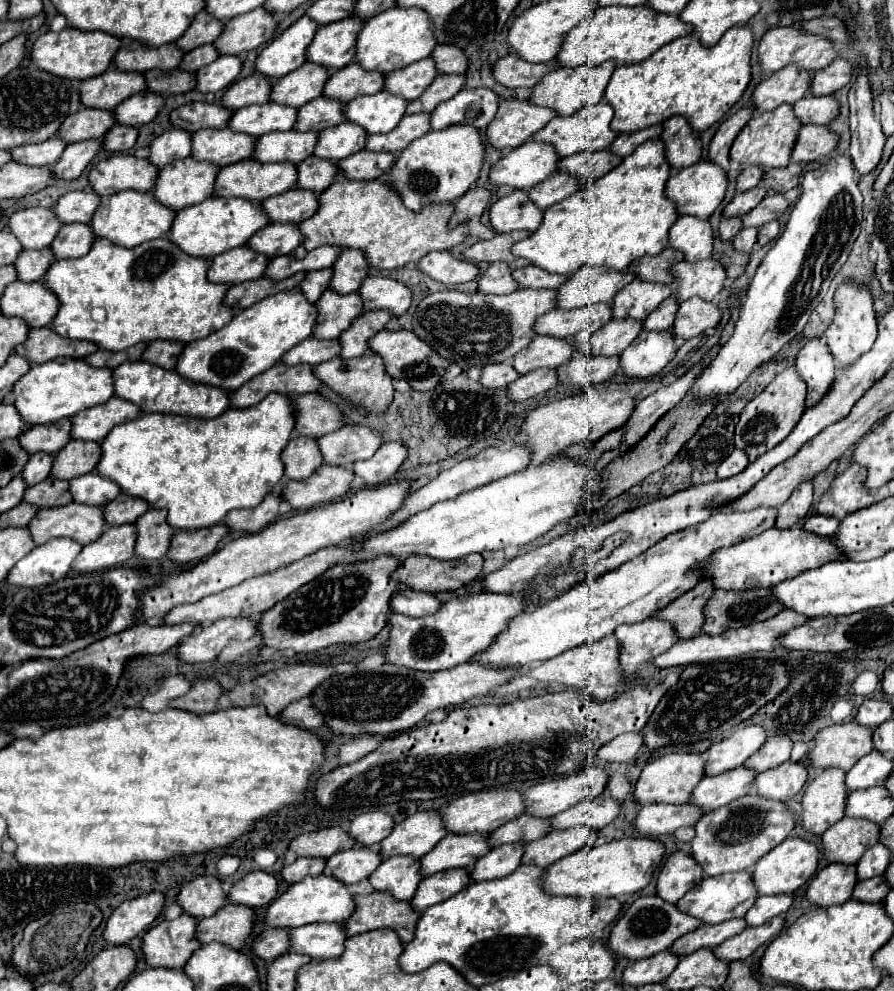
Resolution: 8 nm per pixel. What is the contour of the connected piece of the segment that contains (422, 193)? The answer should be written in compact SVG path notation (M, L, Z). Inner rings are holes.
M454 125L440 131L430 131L398 155L396 167L390 171L390 183L412 211L420 211L426 203L456 201L478 179L484 163L484 149L482 135L472 125Z

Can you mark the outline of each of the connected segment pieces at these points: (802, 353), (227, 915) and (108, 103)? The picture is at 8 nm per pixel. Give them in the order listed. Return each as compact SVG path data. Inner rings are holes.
M810 339L798 351L796 367L800 377L808 385L806 409L814 407L830 391L836 379L834 357L830 357L830 349L826 349L822 339Z
M228 903L218 911L218 915L204 917L198 923L196 937L202 943L210 941L220 941L220 943L230 943L234 949L242 949L252 935L256 913L254 909L238 903Z
M114 67L80 83L82 105L96 109L116 109L124 99L142 91L146 91L144 73L128 73Z

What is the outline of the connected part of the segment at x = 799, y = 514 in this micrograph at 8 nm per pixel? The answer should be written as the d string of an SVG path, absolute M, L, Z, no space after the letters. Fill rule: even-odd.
M812 481L800 483L790 499L778 507L778 517L776 517L776 527L780 529L790 529L794 527L800 519L808 517L808 511L812 507Z

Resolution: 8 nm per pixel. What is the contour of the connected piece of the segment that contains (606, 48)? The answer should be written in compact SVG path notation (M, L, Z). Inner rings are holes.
M610 5L600 7L594 17L580 21L570 35L566 35L562 51L558 53L562 67L578 67L586 65L588 61L592 65L598 65L608 59L616 59L618 63L636 63L648 59L654 51L658 51L662 45L670 43L672 39L684 37L692 33L692 25L684 23L680 17L656 13L648 5L636 5L636 7L622 7L622 5Z

